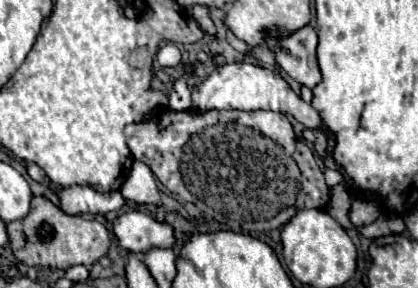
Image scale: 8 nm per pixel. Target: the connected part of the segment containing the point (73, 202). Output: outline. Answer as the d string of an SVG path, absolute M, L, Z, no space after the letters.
M82 185L60 187L56 195L60 199L60 209L68 215L80 215L80 213L106 215L110 211L118 211L126 203L120 191L100 193L88 185L86 187Z

